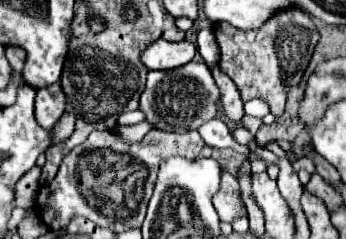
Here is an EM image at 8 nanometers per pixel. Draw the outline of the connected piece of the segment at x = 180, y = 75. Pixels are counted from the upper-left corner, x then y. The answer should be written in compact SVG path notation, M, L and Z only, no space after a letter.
M187 63L173 71L149 71L147 87L141 95L139 109L147 115L147 121L157 129L167 131L191 131L213 119L217 113L219 91L205 63Z

